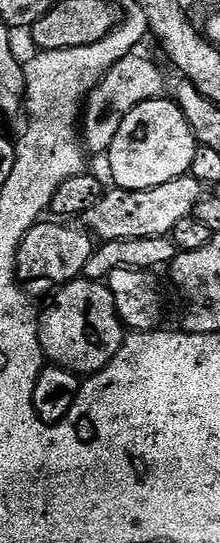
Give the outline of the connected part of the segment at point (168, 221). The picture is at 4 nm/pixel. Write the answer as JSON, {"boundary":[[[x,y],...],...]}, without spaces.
{"boundary":[[[191,176],[176,178],[167,184],[159,184],[146,190],[109,188],[99,204],[95,204],[95,208],[91,208],[91,212],[83,216],[83,222],[101,242],[169,236],[179,220],[193,217],[193,210],[201,203],[202,197],[201,182]]]}

